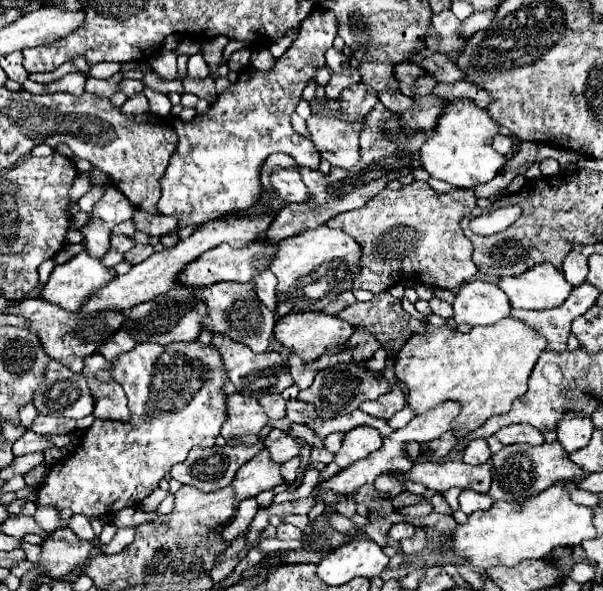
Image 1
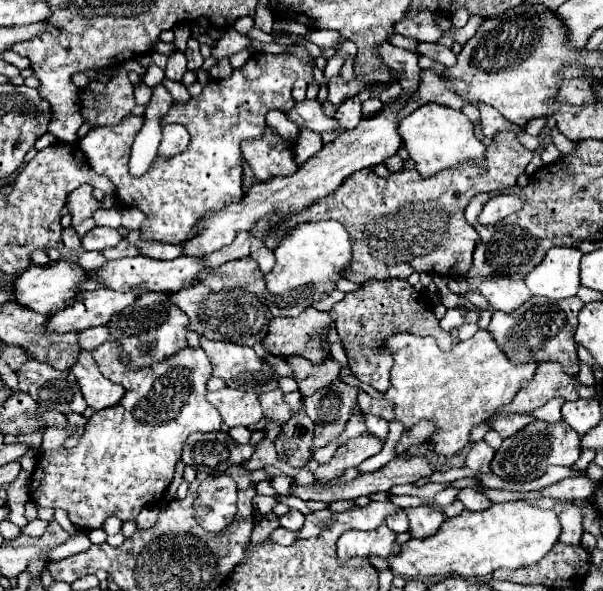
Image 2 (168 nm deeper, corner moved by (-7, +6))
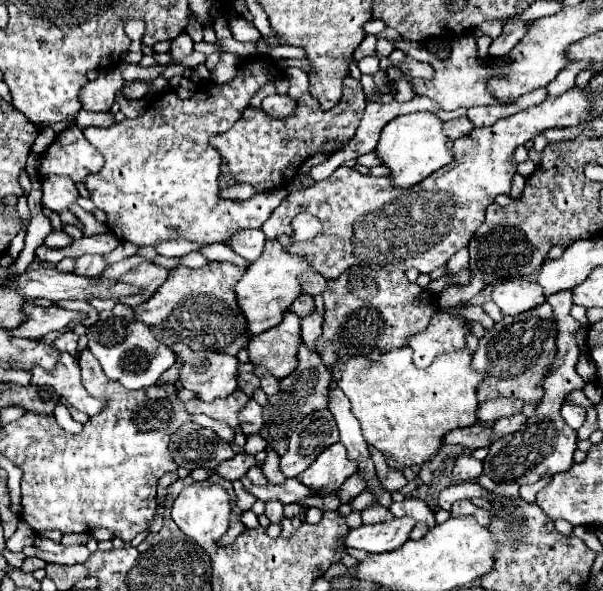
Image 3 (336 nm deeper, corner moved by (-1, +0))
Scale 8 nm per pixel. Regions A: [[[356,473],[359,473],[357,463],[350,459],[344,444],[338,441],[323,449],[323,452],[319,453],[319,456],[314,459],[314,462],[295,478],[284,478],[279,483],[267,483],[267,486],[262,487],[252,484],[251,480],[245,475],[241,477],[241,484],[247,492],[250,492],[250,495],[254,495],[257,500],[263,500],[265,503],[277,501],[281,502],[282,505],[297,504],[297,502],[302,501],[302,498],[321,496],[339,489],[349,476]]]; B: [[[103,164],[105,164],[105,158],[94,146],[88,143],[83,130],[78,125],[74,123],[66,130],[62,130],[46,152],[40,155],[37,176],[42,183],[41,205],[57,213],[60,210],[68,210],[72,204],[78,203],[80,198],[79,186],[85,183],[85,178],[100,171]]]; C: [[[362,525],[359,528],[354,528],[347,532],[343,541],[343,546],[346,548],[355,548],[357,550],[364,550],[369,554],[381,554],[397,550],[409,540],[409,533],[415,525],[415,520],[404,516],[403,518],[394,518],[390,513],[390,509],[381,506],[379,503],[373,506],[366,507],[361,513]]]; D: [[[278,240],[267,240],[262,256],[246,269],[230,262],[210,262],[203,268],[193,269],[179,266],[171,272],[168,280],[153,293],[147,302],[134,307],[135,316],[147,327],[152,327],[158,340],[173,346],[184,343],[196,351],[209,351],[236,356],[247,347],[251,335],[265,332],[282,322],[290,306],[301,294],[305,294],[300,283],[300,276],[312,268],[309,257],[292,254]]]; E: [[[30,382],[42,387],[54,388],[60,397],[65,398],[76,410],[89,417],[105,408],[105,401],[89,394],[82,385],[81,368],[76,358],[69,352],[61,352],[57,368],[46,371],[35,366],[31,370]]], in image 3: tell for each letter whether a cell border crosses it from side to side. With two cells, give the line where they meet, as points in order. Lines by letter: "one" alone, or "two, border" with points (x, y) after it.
A: two, border (295, 478), (308, 487), (322, 493)
B: two, border (41, 181), (51, 174), (62, 174), (68, 176), (78, 186)
C: two, border (394, 519), (370, 524), (362, 523)
D: two, border (246, 269), (232, 289), (238, 307), (245, 317), (247, 329), (251, 334)
E: one

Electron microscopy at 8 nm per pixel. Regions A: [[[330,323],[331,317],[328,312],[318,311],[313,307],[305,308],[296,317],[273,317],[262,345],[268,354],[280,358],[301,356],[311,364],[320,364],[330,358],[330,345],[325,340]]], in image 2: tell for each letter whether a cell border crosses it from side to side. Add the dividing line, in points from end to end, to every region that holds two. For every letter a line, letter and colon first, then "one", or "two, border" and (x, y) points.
A: one

